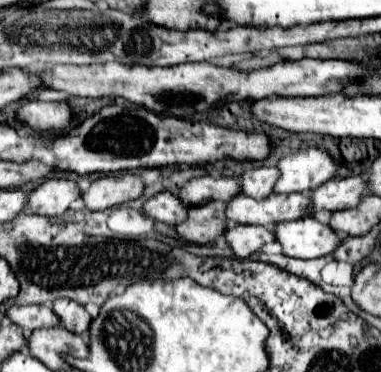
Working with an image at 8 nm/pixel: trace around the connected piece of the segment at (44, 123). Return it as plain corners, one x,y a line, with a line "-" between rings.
31,101
19,109
19,117
27,125
31,125
39,131
51,131
51,129
67,127
67,123
71,119
71,109
67,103

